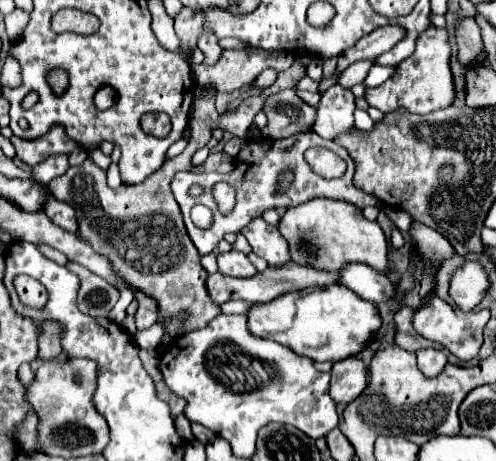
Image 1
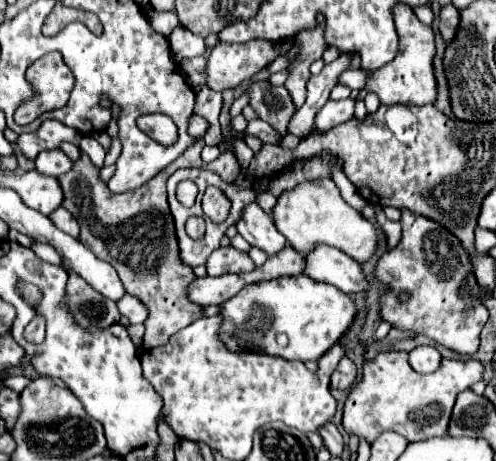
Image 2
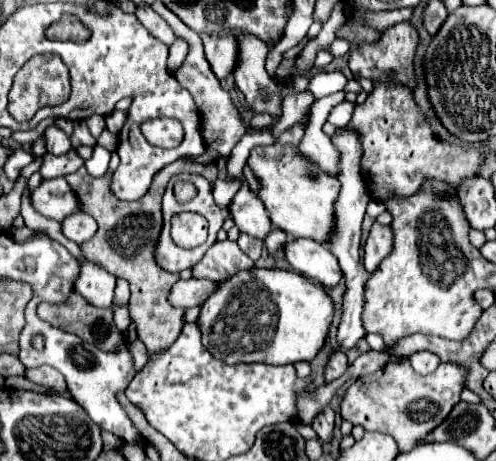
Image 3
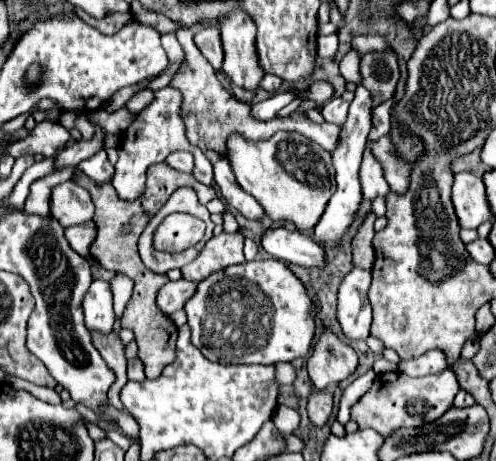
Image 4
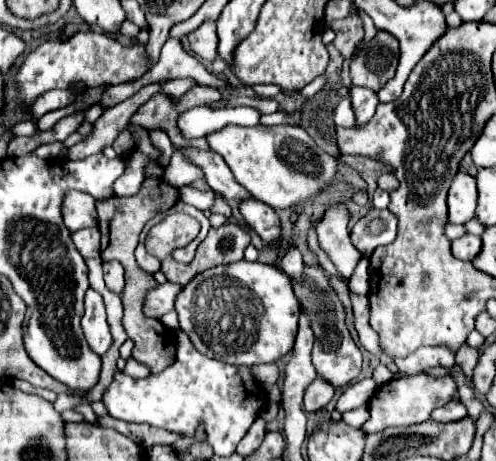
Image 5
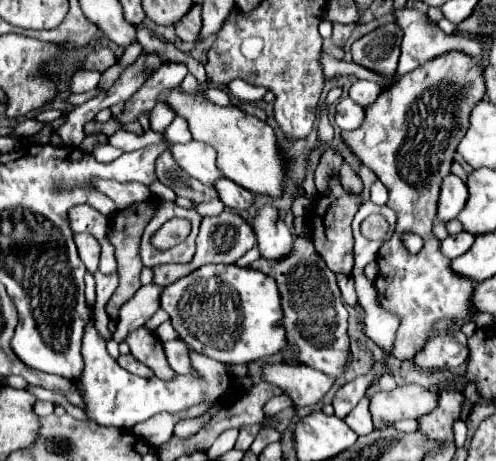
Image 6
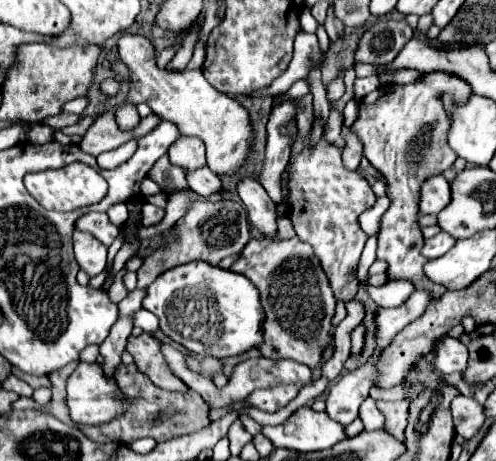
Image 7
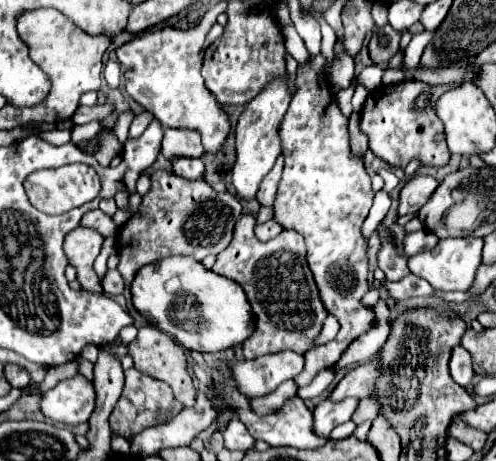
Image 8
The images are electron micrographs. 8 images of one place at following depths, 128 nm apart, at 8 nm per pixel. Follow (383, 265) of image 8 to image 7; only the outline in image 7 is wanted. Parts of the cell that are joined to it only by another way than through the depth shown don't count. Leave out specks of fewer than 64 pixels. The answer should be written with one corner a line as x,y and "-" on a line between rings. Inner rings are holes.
438,70
422,74
412,84
404,84
404,86
402,84
386,84
386,86
380,86
378,90
374,90
372,94
368,94
366,98
362,98
358,120
350,126
350,130
364,144
364,152
362,152
364,158
368,158
368,162
388,182
388,198
392,204
390,204
388,212
384,214
384,228
378,236
378,258
388,262
386,276
388,276
388,280
410,280
416,290
426,290
436,300
446,292
446,288
428,280
428,276
422,270
422,266
428,262
428,258
424,258
420,254
420,250
422,250
420,246
424,244
424,236
422,236
422,228
418,226
418,216
420,216
418,202
420,202
420,186
424,184
424,180
428,180
430,176
442,174
456,160
456,154
452,152
452,148
448,146
448,140
446,140
448,128
450,128
450,124
448,124
450,118
444,110
444,102
442,102
444,94
450,94
454,104
466,104
466,100
472,96
472,88
460,76
448,74
448,72
438,72

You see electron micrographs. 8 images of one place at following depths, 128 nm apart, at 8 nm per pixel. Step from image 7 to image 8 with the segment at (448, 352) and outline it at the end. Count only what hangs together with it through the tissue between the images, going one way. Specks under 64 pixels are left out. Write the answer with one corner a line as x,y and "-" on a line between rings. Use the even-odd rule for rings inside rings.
454,346
448,366
450,366
450,376
454,378
456,384
460,384
460,386
472,384
474,372
472,372
472,360
470,360
468,350
464,350
462,346

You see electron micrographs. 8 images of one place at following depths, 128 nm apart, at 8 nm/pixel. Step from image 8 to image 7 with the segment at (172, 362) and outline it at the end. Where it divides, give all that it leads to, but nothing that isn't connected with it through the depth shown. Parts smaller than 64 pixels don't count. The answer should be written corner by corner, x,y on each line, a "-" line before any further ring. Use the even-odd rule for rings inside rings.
150,334
130,336
126,350
132,354
140,372
144,372
156,386
170,392
188,392
188,386
168,368
162,352
160,340
-
187,355
187,362
191,370
195,372
205,372
205,375
209,378
211,378
214,373
223,372
221,360
205,357
202,361
198,362
198,360
192,356
193,355

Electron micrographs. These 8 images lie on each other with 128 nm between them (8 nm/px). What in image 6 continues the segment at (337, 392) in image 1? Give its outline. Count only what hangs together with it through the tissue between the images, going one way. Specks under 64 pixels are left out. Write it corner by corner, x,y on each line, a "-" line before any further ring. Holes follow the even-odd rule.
296,238
292,256
284,260
260,258
252,264
252,268
274,276
278,282
284,310
284,326
288,336
288,346
282,350
282,356
290,358
292,346
296,344
300,348
298,358
302,360
302,364
320,370
332,378
342,378
350,362
348,310
342,304
334,272
328,270
322,256
314,250
312,242

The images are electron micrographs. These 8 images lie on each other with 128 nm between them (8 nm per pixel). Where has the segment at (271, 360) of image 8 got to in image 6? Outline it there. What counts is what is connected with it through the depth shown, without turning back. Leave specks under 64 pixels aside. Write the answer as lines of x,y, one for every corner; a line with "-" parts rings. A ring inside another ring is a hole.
182,340
166,342
164,350
174,372
188,372
188,346
-
264,366
264,378
266,382
282,388
298,408
320,402
324,394
334,386
334,380
330,376
316,372
308,366

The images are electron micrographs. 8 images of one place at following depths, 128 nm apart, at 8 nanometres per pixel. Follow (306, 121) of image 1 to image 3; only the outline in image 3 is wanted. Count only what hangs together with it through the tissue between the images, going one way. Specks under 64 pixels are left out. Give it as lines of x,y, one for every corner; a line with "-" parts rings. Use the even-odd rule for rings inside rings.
244,34
238,40
240,68
234,72
236,86
246,96
250,110
270,114
274,118
272,124
276,126
278,118
282,116
282,94
280,84
276,84
276,80
264,68
268,46
252,34

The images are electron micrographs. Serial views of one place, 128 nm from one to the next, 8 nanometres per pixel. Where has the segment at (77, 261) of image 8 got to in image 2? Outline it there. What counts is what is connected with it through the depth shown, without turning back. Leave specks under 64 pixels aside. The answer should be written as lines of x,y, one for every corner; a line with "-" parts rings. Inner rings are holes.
58,208
58,210
54,210
50,216
48,216
54,224
56,224
56,228
60,228
62,232
66,232
66,234
70,234
70,236
74,236
74,238
78,238
78,232
80,232
80,226
78,226
78,222
76,222
76,218
66,210
66,208

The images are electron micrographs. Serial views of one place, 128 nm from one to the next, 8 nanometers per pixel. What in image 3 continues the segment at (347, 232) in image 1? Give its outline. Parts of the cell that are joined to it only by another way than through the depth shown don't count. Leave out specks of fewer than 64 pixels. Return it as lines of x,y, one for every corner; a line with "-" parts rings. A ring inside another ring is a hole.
294,124
280,134
278,144
252,148
248,164
260,178
260,198
276,228
284,230
296,240
312,238
318,242
328,242
334,232
334,204
340,192
340,182
298,154
296,144
302,140
302,136
304,126

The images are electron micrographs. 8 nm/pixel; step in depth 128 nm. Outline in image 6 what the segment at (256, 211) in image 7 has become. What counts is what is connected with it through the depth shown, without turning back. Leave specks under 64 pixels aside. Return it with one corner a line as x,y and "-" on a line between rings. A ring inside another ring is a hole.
264,206
258,212
254,220
254,232
258,238
258,248
262,258
282,260
292,252
294,236
272,206

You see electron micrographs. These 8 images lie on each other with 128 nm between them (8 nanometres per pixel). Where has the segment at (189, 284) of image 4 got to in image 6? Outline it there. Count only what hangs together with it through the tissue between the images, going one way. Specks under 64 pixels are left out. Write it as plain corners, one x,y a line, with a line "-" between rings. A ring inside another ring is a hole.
148,284
148,286
142,286
134,298
130,298
122,308
120,308
120,318
118,318
118,328
114,332
114,340
116,342
122,342
128,332
132,332
134,328
140,328
144,326
150,316
160,308
160,294
162,294
162,286
158,284

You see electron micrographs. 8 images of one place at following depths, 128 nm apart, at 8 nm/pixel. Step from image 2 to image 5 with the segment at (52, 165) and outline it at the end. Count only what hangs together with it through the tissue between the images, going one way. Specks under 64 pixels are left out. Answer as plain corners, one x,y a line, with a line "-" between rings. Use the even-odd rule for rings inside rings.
148,84
140,92
136,92
136,96
124,100
124,104
116,104
116,108
104,110
104,114
94,122
92,132
70,148
68,158
82,160
92,154
100,154
106,146
112,146
118,132
122,132
128,126
128,116
132,116
132,112
136,112
136,108
140,108
158,90
160,90
160,84

